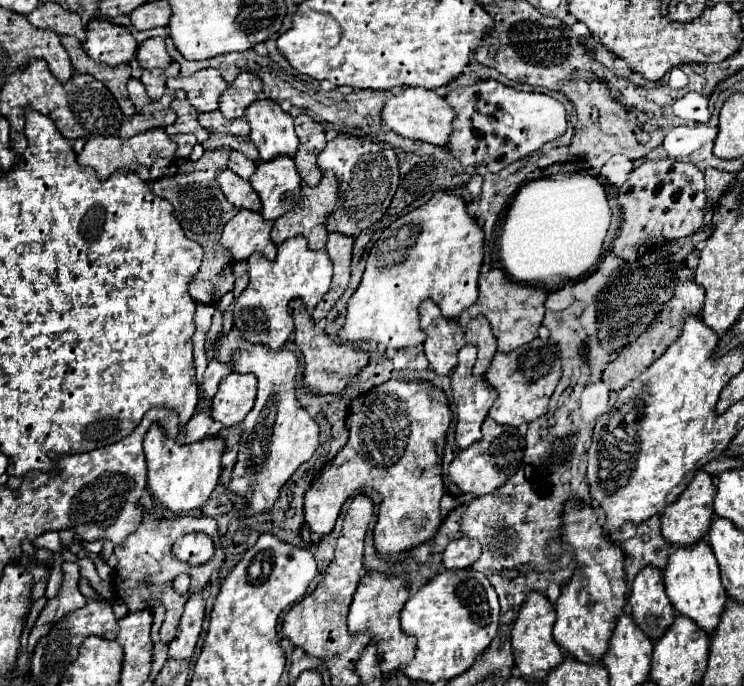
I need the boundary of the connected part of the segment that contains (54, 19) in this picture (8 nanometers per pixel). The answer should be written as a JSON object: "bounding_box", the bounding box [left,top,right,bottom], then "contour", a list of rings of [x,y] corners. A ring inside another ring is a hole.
{"bounding_box":[28,2,86,42],"contour":[[[56,2],[40,4],[34,12],[28,14],[28,20],[30,20],[32,26],[48,28],[52,32],[58,32],[60,36],[68,34],[68,36],[78,38],[80,42],[86,38],[86,30],[82,26],[80,16],[76,12],[70,12],[70,10],[62,8]]]}

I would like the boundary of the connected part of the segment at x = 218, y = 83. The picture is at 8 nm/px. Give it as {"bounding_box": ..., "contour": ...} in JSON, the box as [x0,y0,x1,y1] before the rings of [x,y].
{"bounding_box":[168,68,228,112],"contour":[[[208,68],[192,74],[190,78],[168,78],[168,88],[184,90],[188,102],[196,110],[212,112],[218,110],[218,100],[222,92],[228,88],[228,84],[220,76],[220,70]]]}

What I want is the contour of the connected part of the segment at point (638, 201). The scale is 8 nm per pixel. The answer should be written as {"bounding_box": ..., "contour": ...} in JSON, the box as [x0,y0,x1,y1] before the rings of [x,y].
{"bounding_box":[612,158,704,262],"contour":[[[674,158],[646,160],[630,172],[630,178],[618,192],[618,202],[622,206],[622,226],[612,244],[612,254],[634,262],[648,248],[692,236],[696,228],[704,224],[704,174],[692,162],[680,162]]]}

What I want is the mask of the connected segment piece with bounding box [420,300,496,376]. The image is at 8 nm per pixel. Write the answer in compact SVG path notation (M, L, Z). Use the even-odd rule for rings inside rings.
M426 300L420 304L420 324L422 324L422 330L426 332L426 340L424 340L424 352L426 352L426 358L430 362L430 370L434 370L436 374L440 376L446 376L446 374L452 374L452 370L456 368L458 360L458 350L466 344L476 344L480 354L478 354L478 360L476 360L476 366L474 366L474 374L476 376L482 376L486 372L486 368L490 366L490 360L492 356L496 354L496 340L494 340L494 334L492 334L492 328L488 324L488 320L484 320L484 316L478 316L476 320L472 320L468 326L460 326L458 320L454 318L444 318L440 314L440 308L436 306L434 300Z

